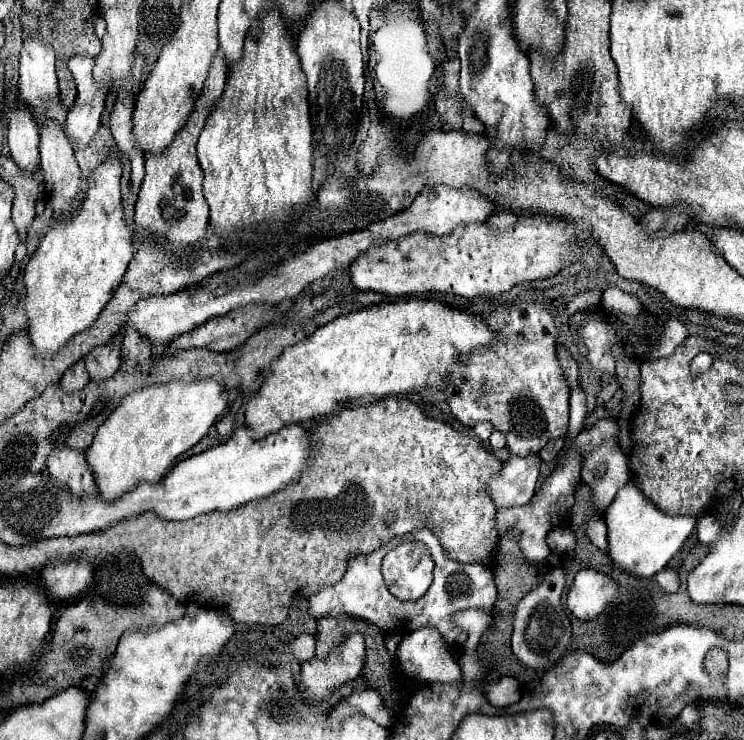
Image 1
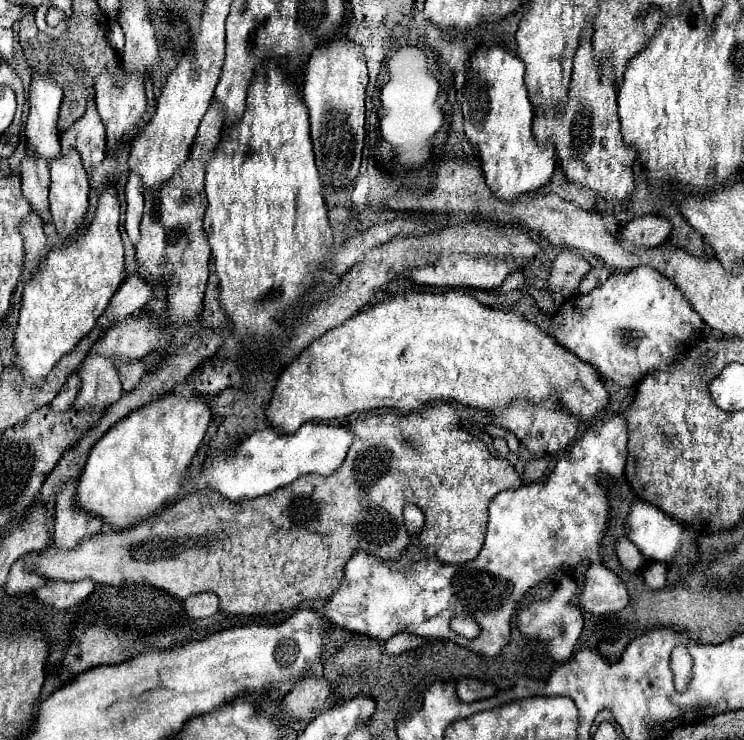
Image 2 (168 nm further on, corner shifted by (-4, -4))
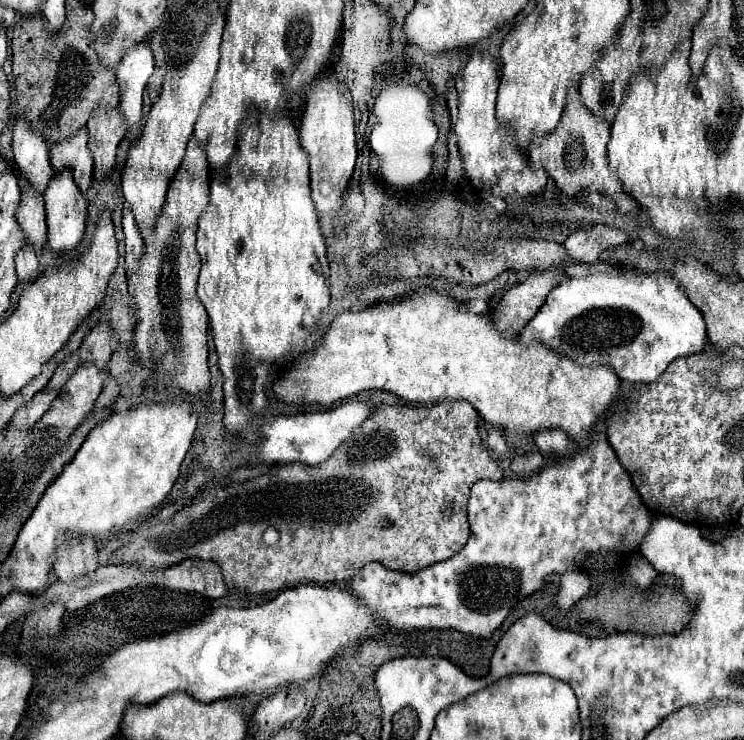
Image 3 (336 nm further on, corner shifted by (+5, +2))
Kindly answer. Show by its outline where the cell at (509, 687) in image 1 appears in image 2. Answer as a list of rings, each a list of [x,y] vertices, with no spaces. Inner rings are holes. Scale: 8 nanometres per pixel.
[[[460,678],[458,680],[458,696],[464,702],[474,702],[474,700],[482,700],[482,698],[490,698],[498,692],[496,686],[492,684],[484,684],[480,680],[472,680],[472,678]]]

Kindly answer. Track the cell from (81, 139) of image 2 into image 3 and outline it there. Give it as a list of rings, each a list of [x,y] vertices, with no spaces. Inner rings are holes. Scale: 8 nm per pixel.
[[[81,128],[59,144],[51,146],[51,166],[53,170],[71,168],[75,184],[83,194],[87,192],[93,178],[93,156],[89,152],[89,130]]]

